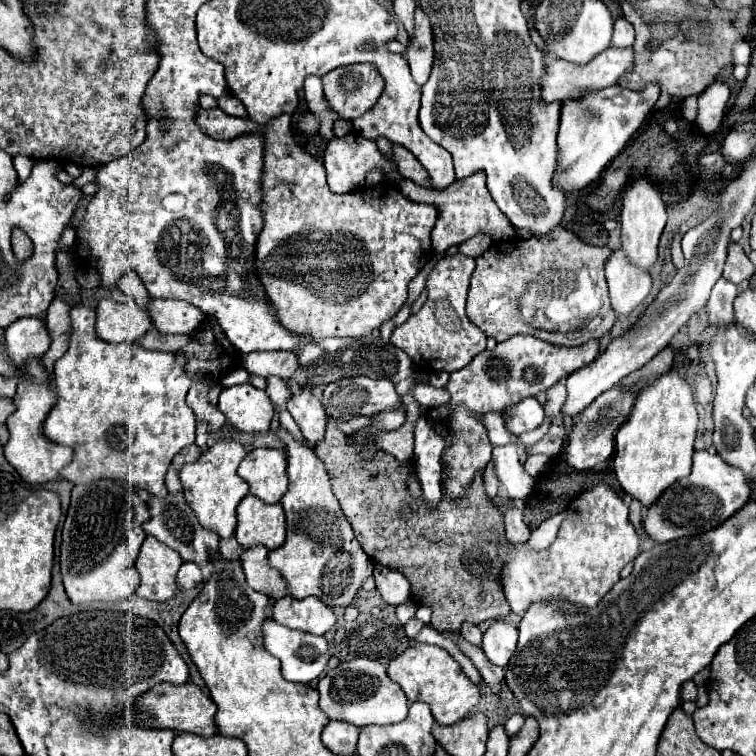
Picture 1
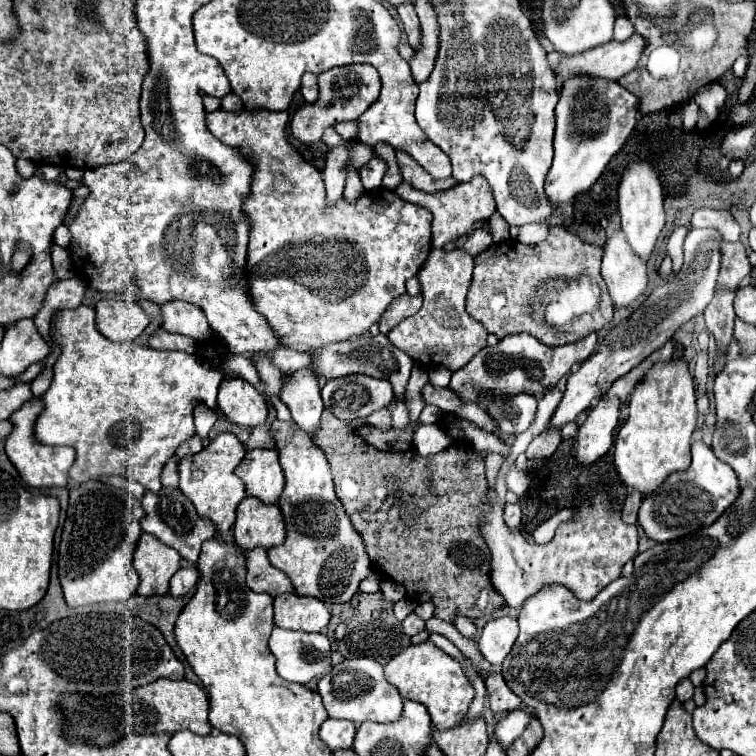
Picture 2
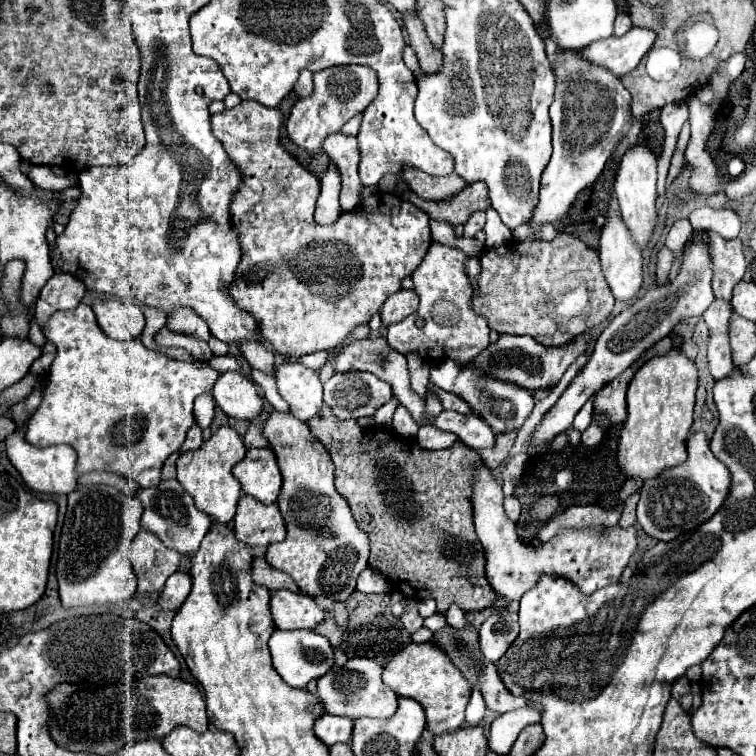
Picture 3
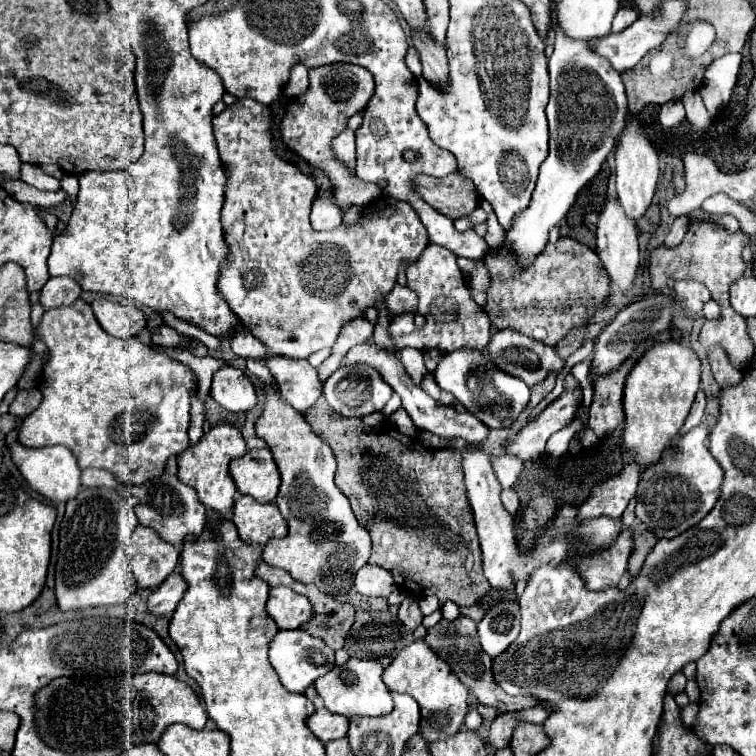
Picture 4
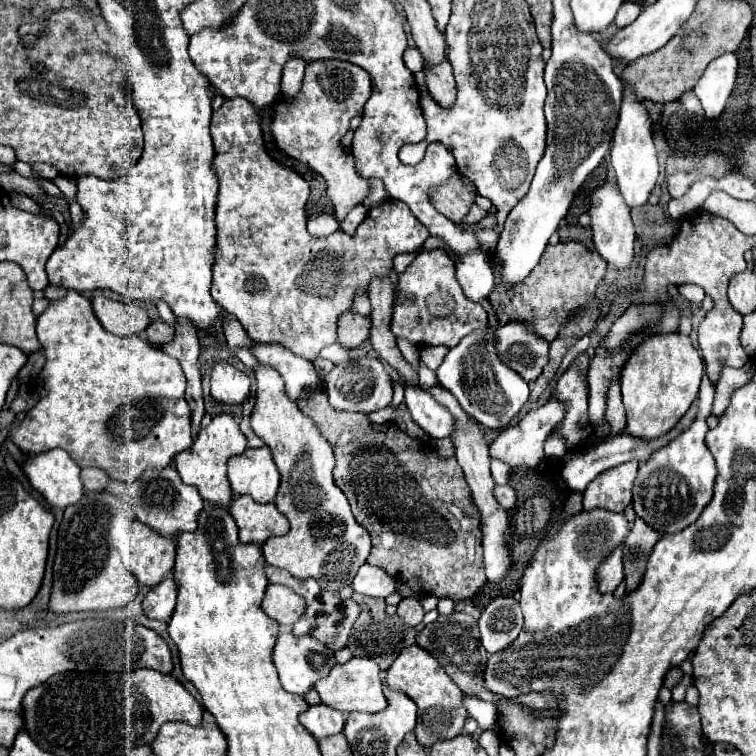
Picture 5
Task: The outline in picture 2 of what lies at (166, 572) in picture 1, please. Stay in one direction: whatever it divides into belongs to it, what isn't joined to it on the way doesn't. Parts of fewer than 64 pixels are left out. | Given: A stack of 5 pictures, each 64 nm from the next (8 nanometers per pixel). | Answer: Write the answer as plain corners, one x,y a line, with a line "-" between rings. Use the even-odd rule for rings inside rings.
144,532
136,544
134,566
140,576
140,596
168,594
168,582
180,568
180,556
156,536

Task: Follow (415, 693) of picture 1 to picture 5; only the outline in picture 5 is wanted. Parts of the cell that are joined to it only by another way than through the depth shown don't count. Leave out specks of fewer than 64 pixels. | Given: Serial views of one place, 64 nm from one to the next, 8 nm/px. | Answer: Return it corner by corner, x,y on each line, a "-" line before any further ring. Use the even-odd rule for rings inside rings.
408,646
400,652
400,656
386,670
386,686
390,690
400,690
414,700
418,706
418,720
414,734
424,748
430,748
436,742
450,740
462,734
468,712
462,706
462,690
446,676
442,666
420,646

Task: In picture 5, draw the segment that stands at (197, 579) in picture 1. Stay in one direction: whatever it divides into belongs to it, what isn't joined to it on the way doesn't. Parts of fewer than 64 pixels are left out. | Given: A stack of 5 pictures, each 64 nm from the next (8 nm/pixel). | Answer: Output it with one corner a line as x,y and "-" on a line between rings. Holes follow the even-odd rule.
166,576
158,586
154,586
142,602
144,614
160,622
170,620
174,606
176,606
176,582
172,580
172,576

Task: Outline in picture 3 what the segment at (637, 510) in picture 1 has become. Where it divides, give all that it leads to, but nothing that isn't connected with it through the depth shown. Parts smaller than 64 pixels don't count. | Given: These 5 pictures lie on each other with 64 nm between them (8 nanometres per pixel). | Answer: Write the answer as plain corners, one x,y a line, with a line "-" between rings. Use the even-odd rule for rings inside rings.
632,494
628,500
626,500
626,506
624,506
624,512
620,516
620,526
634,526
636,524
636,504
638,504
638,494

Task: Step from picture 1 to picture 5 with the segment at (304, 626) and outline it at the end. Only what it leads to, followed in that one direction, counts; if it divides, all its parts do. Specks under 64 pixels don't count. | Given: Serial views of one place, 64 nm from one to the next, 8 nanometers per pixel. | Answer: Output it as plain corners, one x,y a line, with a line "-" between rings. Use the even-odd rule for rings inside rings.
268,584
262,600
262,610
278,624
292,626
304,612
304,600
286,586

